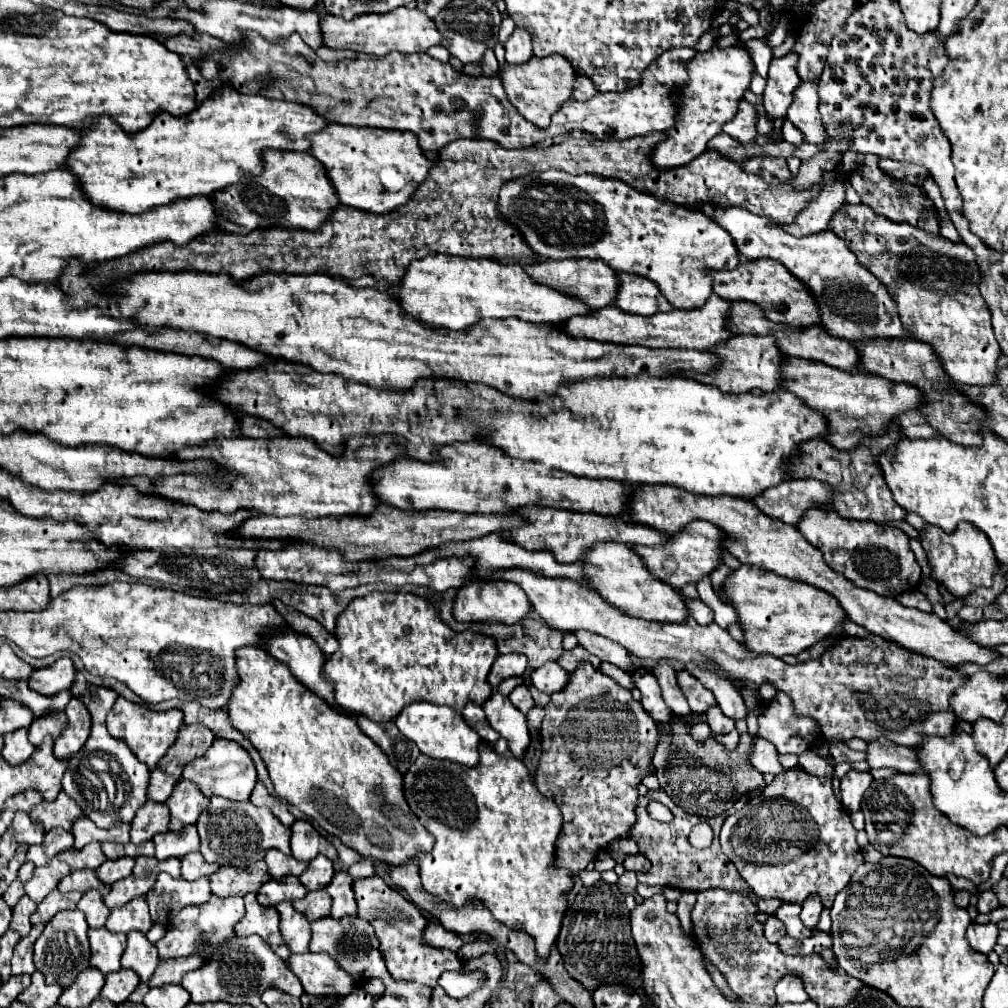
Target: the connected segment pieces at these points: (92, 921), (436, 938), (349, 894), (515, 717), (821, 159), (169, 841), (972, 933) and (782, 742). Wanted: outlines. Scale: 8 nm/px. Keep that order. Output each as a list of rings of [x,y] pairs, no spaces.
[[[87,892],[87,894],[83,894],[83,898],[79,900],[77,908],[79,908],[81,912],[85,912],[87,922],[89,922],[91,928],[101,928],[101,926],[105,926],[105,920],[109,918],[109,912],[111,912],[111,910],[103,904],[103,898],[101,898],[99,892]]]
[[[429,920],[423,932],[423,942],[433,948],[447,948],[451,952],[457,952],[463,946],[463,940],[459,934],[445,930],[439,922]]]
[[[337,872],[331,880],[331,884],[325,888],[329,896],[333,898],[333,918],[343,918],[343,916],[355,916],[357,914],[357,902],[353,896],[353,882],[355,878],[349,872]]]
[[[497,690],[483,704],[483,710],[487,714],[487,722],[491,724],[491,728],[497,730],[509,742],[511,754],[515,758],[521,758],[527,752],[529,742],[531,742],[525,714],[515,710],[515,706],[511,706],[509,698],[499,694]]]
[[[827,138],[827,142],[823,142],[823,146],[819,146],[819,154],[801,162],[799,172],[791,182],[793,188],[809,190],[813,184],[823,186],[823,176],[827,172],[833,172],[841,164],[841,158],[847,150],[851,150],[849,140]]]
[[[189,826],[181,832],[163,832],[155,834],[153,838],[155,844],[155,858],[157,860],[167,860],[167,858],[181,858],[189,852],[199,850],[199,834],[195,826]]]
[[[971,924],[967,928],[967,942],[973,950],[989,954],[997,944],[997,926],[995,924]]]
[[[777,694],[777,698],[771,704],[763,704],[763,714],[759,716],[759,736],[773,742],[779,754],[801,754],[809,750],[819,738],[819,728],[815,726],[815,720],[811,718],[795,718],[791,710],[791,700],[785,694]]]

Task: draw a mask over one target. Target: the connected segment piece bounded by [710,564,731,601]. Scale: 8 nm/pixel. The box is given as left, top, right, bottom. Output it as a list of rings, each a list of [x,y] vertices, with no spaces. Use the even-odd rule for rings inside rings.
[[[723,564],[723,568],[721,568],[721,570],[713,570],[713,572],[710,574],[713,590],[723,601],[725,601],[725,598],[721,594],[720,589],[722,588],[725,579],[727,576],[729,576],[729,574],[731,574],[731,568],[729,568],[727,564]]]

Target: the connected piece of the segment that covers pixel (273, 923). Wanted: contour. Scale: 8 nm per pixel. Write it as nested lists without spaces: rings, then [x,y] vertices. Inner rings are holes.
[[[255,894],[245,896],[245,916],[235,924],[237,936],[259,934],[265,942],[269,942],[283,960],[289,958],[289,948],[279,932],[279,912],[271,906],[261,906]]]

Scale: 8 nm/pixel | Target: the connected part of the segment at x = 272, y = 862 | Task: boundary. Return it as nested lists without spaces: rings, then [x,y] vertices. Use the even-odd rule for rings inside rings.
[[[267,850],[265,862],[267,862],[269,872],[271,872],[273,878],[285,878],[289,874],[299,876],[307,868],[307,862],[299,862],[293,856],[279,854],[279,850]]]

